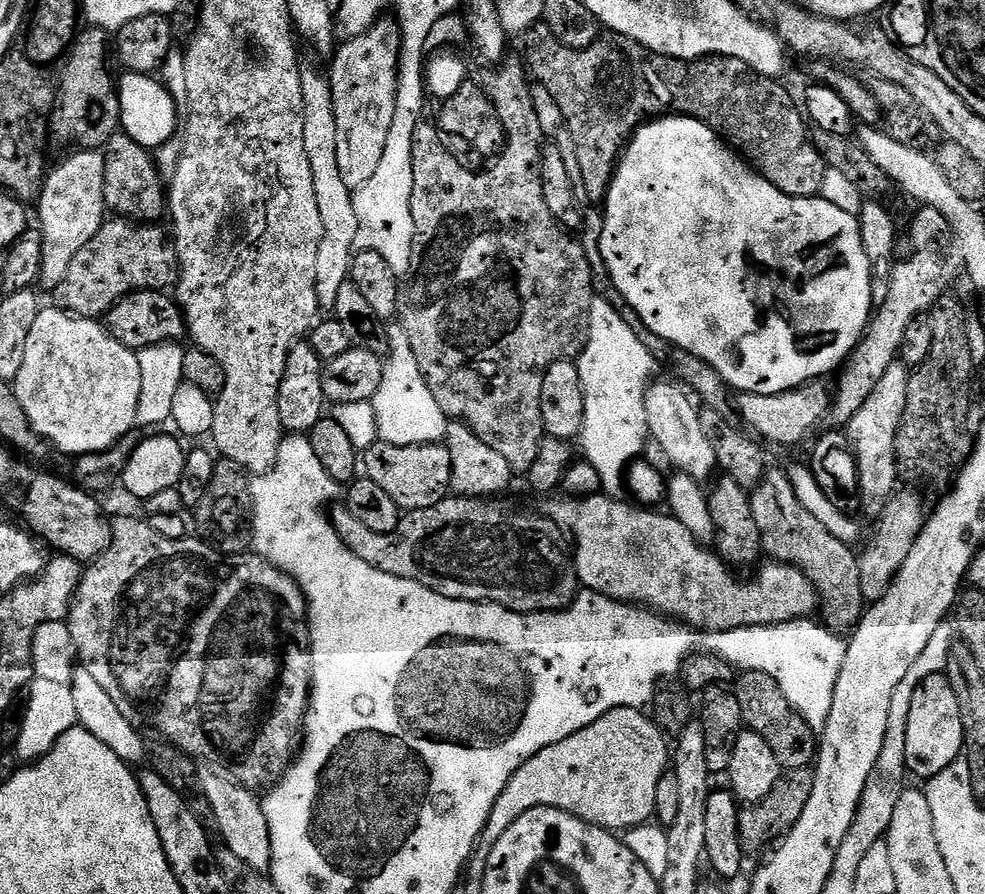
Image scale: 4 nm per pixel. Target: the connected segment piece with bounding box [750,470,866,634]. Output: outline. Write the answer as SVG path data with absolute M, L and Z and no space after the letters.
M765 471L760 483L750 492L754 522L758 522L758 534L765 553L779 563L792 564L801 568L810 578L818 597L818 612L823 623L837 634L848 634L864 617L866 601L862 594L862 584L858 582L858 556L849 545L838 542L818 518L812 517L798 502L794 486L787 471Z

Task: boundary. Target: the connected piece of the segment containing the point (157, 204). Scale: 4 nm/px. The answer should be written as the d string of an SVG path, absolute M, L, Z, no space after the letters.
M124 131L115 132L110 142L104 145L104 169L106 170L106 186L104 187L104 206L109 213L133 222L160 222L166 216L166 180L160 171L156 157L149 149L142 147L134 138Z

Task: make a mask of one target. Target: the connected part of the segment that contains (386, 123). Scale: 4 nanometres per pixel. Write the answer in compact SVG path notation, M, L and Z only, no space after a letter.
M381 18L362 34L347 37L331 57L332 72L327 73L327 78L332 87L337 127L338 171L350 189L361 188L374 178L374 170L378 170L382 154L386 154L386 138L396 109L401 47L399 23L392 18Z

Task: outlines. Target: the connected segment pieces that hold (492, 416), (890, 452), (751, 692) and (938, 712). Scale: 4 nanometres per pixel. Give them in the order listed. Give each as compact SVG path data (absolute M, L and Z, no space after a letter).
M509 55L507 59L499 65L500 68L497 72L492 72L488 77L482 81L482 88L487 93L487 97L491 100L493 106L496 108L497 117L501 122L503 128L504 149L499 153L498 161L489 172L471 172L468 168L463 168L454 157L448 153L448 148L443 144L442 133L435 123L421 122L421 124L414 130L414 146L412 147L412 165L414 166L414 194L412 195L412 217L414 218L414 238L412 239L412 253L410 254L410 270L408 275L403 277L400 293L398 294L398 306L396 307L396 316L398 323L406 330L406 338L410 338L410 346L414 346L414 358L418 358L418 370L422 370L422 378L426 382L428 392L434 394L434 402L438 402L438 406L442 406L444 415L452 420L461 420L463 424L468 424L470 430L474 430L474 434L478 434L478 438L482 438L482 442L486 442L486 446L490 446L493 450L498 450L498 454L502 454L502 458L506 458L506 462L510 462L513 473L527 474L530 466L534 466L534 458L538 458L538 450L540 444L545 438L544 419L542 418L542 378L546 374L546 370L550 370L550 366L559 360L575 361L579 357L580 351L586 346L588 341L588 327L590 326L590 306L594 299L592 293L592 279L594 273L590 262L583 252L583 246L579 239L574 238L571 240L569 233L560 227L559 222L550 214L550 210L546 207L546 198L542 198L542 178L540 177L540 153L546 143L546 139L538 124L537 111L534 110L534 101L531 98L531 90L533 85L528 82L530 80L530 72L527 67L516 56Z
M899 362L892 363L886 370L886 374L882 374L878 384L874 386L874 392L870 394L870 398L866 398L858 414L854 414L854 418L846 425L846 435L852 454L856 457L856 469L860 483L858 504L861 509L864 507L865 514L872 516L871 518L880 517L884 508L898 491L896 439L900 429L902 410L906 410L909 375L908 365Z
M741 671L734 681L734 691L738 706L742 706L745 725L766 738L766 743L770 750L774 750L774 758L778 758L781 769L808 768L815 761L818 755L818 736L813 725L806 723L803 716L790 706L770 674Z
M947 675L931 676L918 686L914 694L914 702L910 702L910 718L906 722L906 769L916 776L931 778L937 776L946 766L961 759L964 751L964 731L962 730L962 714L958 706L958 698L954 698L954 690L950 686Z

